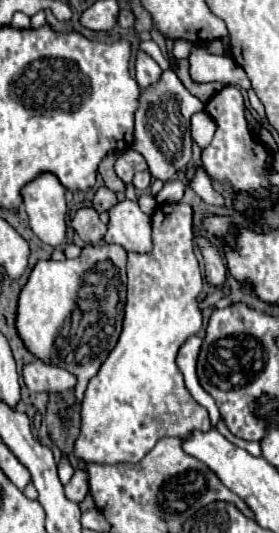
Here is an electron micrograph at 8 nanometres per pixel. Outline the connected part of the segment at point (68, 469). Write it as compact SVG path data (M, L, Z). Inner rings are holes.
M62 454L62 460L60 460L60 464L58 464L58 476L60 476L60 482L66 484L66 482L72 478L72 474L74 474L72 462L70 462L68 454Z

